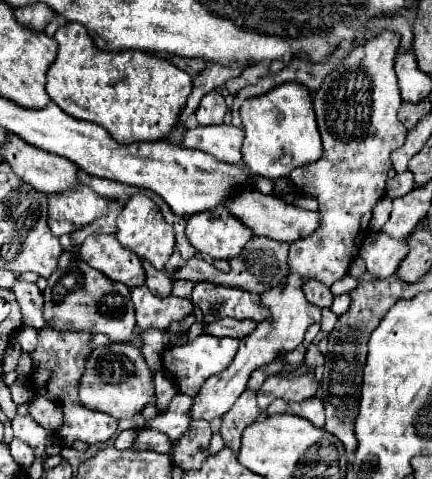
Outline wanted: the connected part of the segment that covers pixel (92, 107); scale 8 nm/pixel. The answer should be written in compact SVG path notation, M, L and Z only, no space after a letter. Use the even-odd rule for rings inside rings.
M75 22L63 24L55 32L55 40L59 44L59 50L55 62L47 72L47 94L63 112L67 112L73 118L89 120L103 126L117 142L161 140L177 126L179 108L183 108L193 86L191 76L187 72L179 70L169 60L159 58L157 54L139 50L103 52L95 46L87 28Z

